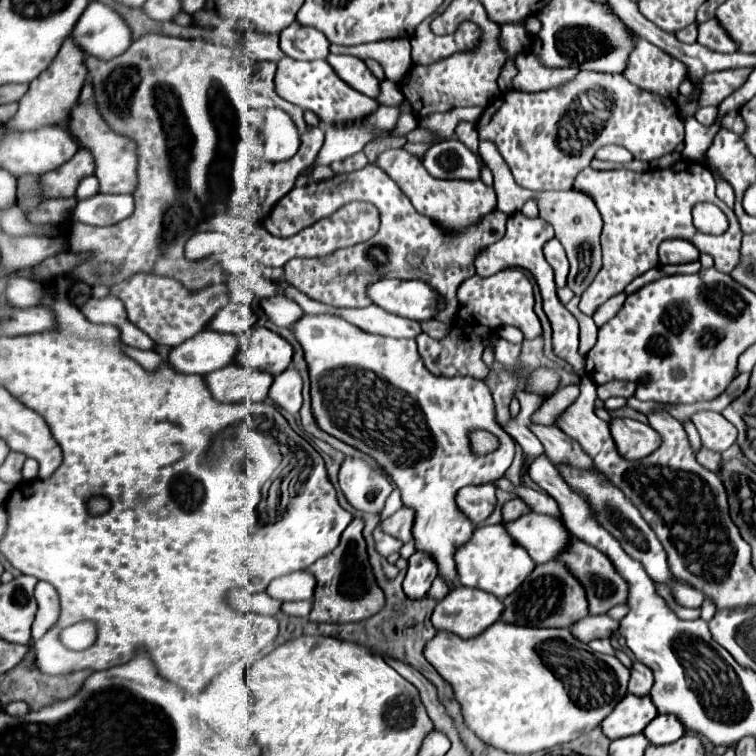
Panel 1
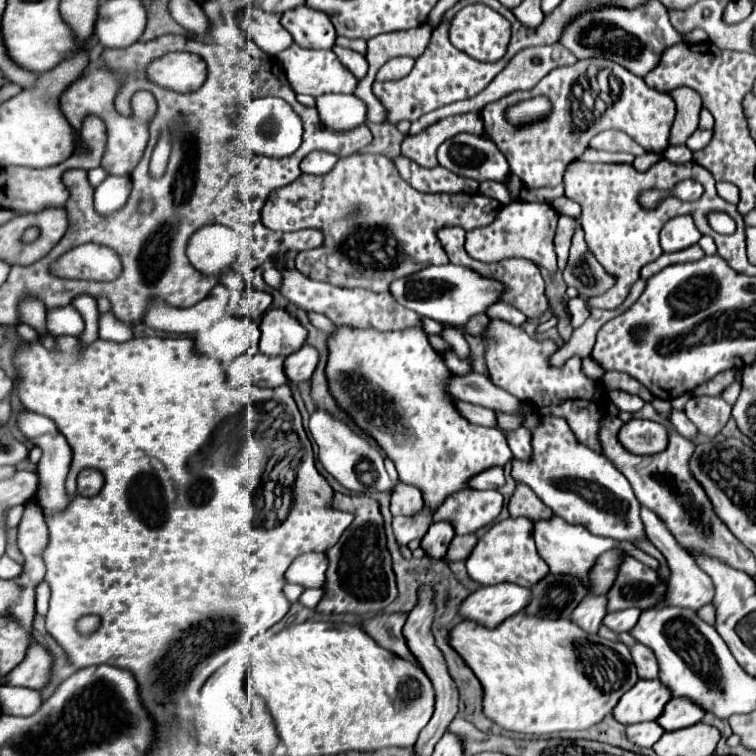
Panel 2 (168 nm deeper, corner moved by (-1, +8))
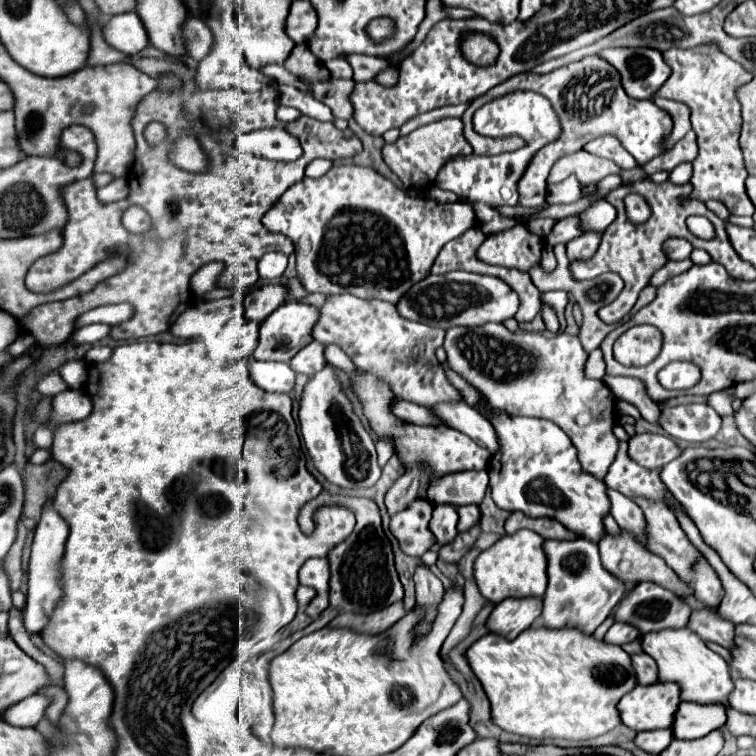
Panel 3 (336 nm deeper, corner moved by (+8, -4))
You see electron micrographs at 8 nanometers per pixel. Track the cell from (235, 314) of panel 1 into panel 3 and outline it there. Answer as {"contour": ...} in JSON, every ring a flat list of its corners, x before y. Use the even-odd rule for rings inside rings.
{"contour":[[267,284,259,286,247,292,245,300,245,316,249,320,263,322,273,310,277,310,281,304,285,304,289,298,289,288,281,284]]}

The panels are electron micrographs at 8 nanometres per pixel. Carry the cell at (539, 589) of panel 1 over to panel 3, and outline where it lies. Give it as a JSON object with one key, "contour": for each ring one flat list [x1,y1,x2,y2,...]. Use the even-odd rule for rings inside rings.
{"contour":[[619,530,619,534,605,532,605,536,599,540,599,550,601,550,603,566,611,574,615,574,619,580,623,580,625,584,637,584,637,582,649,580,649,582,655,582,655,584,671,590,673,594,677,594,677,598,691,594,691,588,665,564,665,560,651,554,647,548,641,548,641,544,637,544,637,538,629,536,629,532,625,532,625,530]]}

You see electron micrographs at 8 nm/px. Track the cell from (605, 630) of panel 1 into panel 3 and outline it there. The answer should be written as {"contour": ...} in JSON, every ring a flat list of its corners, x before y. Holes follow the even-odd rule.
{"contour":[[615,622,615,624,607,630,607,634,605,634,605,642,607,642,607,644,617,644,617,646,621,646,621,644,633,642,637,636,639,636,639,630,637,630,637,628,629,626,629,624,625,624,625,622]]}

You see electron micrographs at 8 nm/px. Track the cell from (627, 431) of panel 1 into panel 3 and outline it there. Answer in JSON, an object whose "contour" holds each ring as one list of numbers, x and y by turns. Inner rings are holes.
{"contour":[[635,434,629,440,629,456,649,470,659,470,667,462,675,460,683,450,669,436,659,434]]}

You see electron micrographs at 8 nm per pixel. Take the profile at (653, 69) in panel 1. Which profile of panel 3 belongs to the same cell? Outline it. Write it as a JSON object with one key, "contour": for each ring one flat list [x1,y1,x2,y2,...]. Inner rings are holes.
{"contour":[[699,44,687,50,671,48,663,52,663,58,671,66,673,74,657,92,657,96,687,104,695,122,699,156,693,160,693,198,701,202,713,198,723,202,731,214,753,216,755,206,745,192,747,172,739,148,741,104,735,94,739,86,753,80,753,74,723,54,717,44]]}

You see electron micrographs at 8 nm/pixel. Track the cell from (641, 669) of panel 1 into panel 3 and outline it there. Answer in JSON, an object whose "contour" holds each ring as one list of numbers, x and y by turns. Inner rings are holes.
{"contour":[[641,652,641,654,633,654,631,658,633,658,633,668,635,668,639,684,653,684,659,680,657,678,657,664,651,656]]}

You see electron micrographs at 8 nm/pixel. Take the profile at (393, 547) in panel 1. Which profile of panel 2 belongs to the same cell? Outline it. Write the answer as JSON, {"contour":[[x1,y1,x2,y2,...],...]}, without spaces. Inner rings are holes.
{"contour":[[424,508,420,514,416,516,394,516,392,520,392,530,394,530,394,536,396,536,396,542,398,544,408,544,410,540,420,540,428,526,430,526,430,518,432,518,432,512,428,508]]}

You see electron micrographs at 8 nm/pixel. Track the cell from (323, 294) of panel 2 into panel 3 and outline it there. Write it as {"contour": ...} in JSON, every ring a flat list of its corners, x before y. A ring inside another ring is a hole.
{"contour":[[351,294,329,296,321,308,321,318,313,328,313,338,323,344,337,344,359,368,381,376,397,398,427,408,461,398,453,384,449,384,443,366,435,358,435,350,443,344,445,330,405,320,399,316,397,304,363,300]]}

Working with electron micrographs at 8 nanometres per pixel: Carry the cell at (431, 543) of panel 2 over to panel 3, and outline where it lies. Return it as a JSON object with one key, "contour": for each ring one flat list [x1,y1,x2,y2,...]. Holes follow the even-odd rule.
{"contour":[[437,504,429,528,437,536,439,544,449,544,457,536,457,506]]}

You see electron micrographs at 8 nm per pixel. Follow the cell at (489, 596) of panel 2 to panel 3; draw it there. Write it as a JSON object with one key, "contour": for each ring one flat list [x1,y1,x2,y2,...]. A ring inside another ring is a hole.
{"contour":[[507,598,501,604,493,606,493,612,487,620,487,628,493,634,513,640,521,630,529,628,535,618,541,614,541,598]]}

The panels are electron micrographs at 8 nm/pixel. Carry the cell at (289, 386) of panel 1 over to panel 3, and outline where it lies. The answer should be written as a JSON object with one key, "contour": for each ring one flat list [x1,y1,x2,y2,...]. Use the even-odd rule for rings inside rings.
{"contour":[[313,340,309,346,305,346,303,350,299,350,299,354,289,364,293,366,293,370,297,374,313,376,315,372,319,372,327,364,325,356,323,356,323,350,325,350,325,344]]}

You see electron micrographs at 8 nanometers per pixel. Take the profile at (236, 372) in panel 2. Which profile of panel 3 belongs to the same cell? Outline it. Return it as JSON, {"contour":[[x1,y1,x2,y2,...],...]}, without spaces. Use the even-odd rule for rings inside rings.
{"contour":[[251,362,251,378,265,392,289,394,295,386,293,368,285,362]]}

